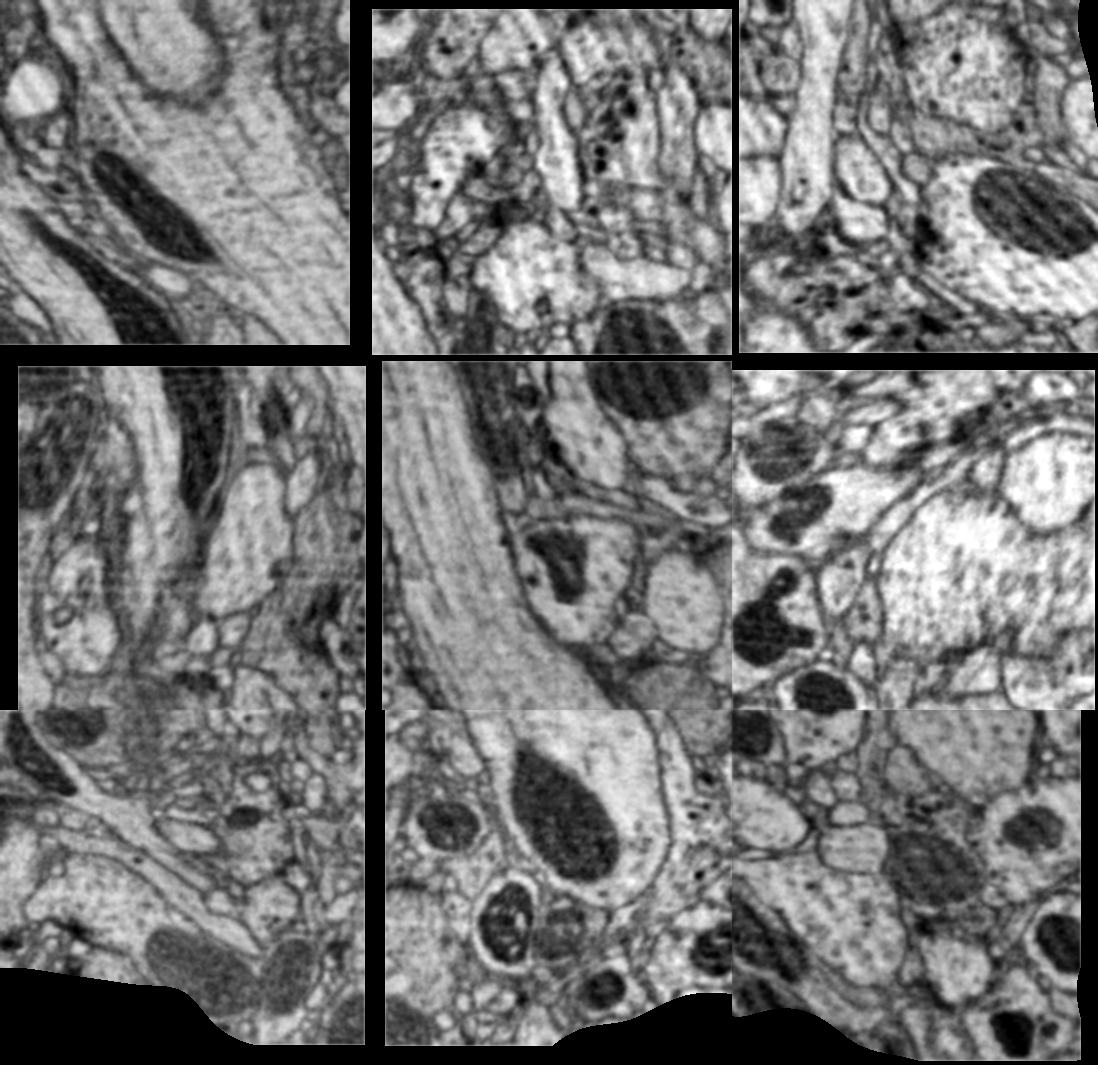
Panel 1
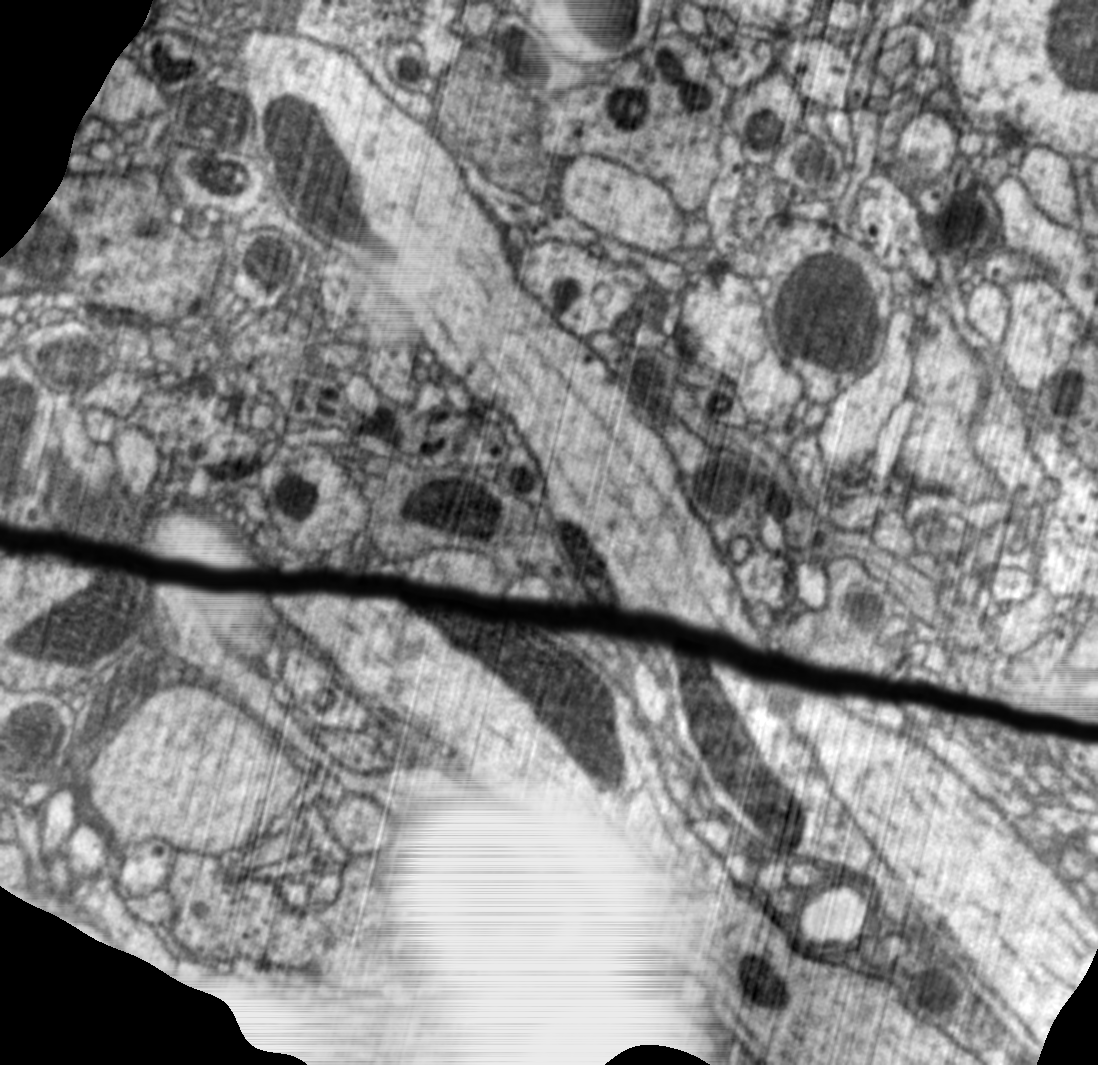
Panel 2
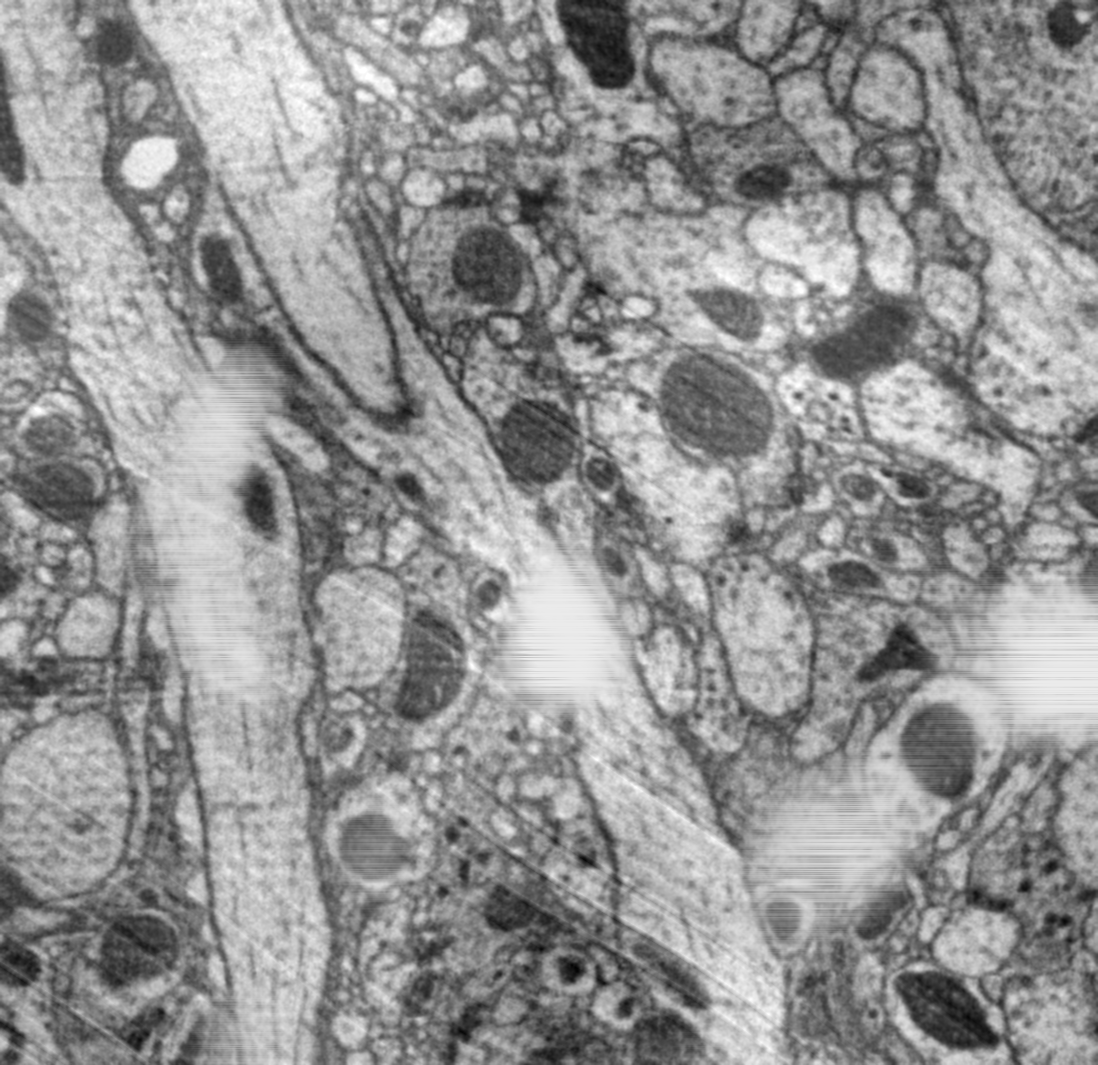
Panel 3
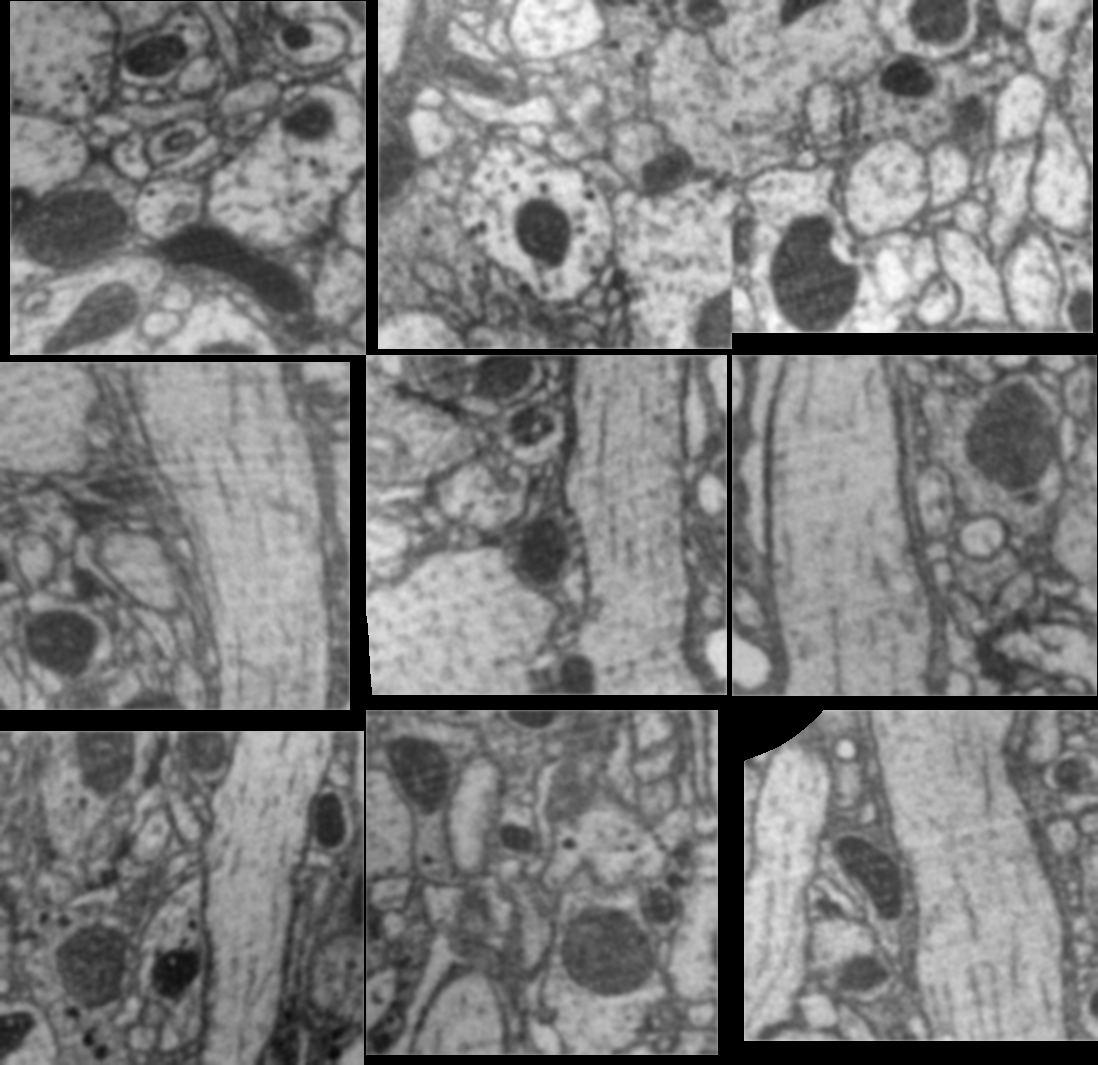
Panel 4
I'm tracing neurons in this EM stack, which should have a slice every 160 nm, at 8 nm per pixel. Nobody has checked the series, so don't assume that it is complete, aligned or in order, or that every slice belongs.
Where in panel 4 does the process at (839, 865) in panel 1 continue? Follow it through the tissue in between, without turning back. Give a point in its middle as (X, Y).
(552, 21)

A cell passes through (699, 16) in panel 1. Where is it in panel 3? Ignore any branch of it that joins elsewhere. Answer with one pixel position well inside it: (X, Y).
(767, 11)

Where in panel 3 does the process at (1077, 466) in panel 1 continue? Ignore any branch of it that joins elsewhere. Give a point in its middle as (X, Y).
(1043, 542)

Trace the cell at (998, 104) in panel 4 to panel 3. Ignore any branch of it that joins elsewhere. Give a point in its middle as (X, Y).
(886, 94)

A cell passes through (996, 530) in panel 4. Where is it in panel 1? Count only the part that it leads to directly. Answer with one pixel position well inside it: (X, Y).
(390, 109)

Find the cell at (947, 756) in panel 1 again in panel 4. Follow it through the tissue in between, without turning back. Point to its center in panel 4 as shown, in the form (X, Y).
(713, 111)

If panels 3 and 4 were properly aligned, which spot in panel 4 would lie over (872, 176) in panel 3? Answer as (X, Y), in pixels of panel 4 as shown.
(980, 61)

